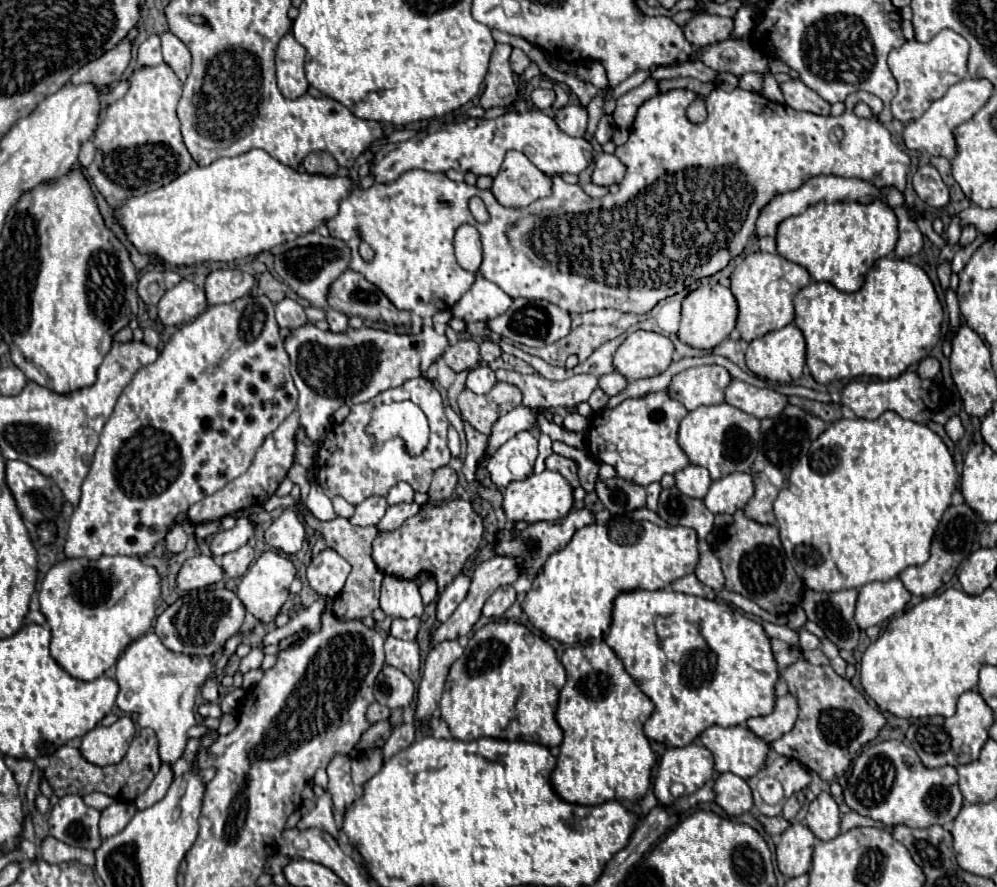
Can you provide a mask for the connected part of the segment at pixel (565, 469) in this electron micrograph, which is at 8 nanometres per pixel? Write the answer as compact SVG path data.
M551 454L547 460L545 460L545 466L547 470L553 470L553 472L559 472L561 476L565 476L565 480L571 484L571 488L579 488L579 476L577 476L577 464L565 456L559 456L559 454Z

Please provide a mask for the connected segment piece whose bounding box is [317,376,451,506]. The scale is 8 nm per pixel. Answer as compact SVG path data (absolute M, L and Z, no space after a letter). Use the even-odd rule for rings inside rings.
M419 376L415 380L407 380L401 388L393 388L393 390L387 390L385 394L381 394L379 400L381 402L385 402L385 400L387 402L397 402L397 400L415 402L429 420L431 436L429 436L427 448L421 452L421 456L409 456L409 452L405 452L405 444L401 444L401 438L389 440L381 448L377 448L375 438L371 434L367 434L367 430L365 430L369 424L373 406L375 406L373 400L351 406L351 414L345 418L343 424L335 426L329 432L327 440L323 442L323 446L319 448L319 454L317 454L317 484L325 490L325 494L329 498L341 496L349 504L357 506L369 496L387 496L389 488L401 480L411 484L413 490L417 490L417 492L427 492L433 472L441 466L449 464L449 460L451 460L451 454L447 448L449 420L443 412L443 398L429 378Z

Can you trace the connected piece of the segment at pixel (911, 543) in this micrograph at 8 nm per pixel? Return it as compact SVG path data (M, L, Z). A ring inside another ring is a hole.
M885 412L877 420L861 420L861 418L847 420L847 418L841 418L841 420L833 422L811 444L809 457L807 455L801 456L793 466L793 472L789 476L789 486L785 486L779 492L777 500L773 502L775 525L781 532L783 550L787 554L787 558L791 560L791 564L795 566L797 576L805 582L805 586L809 586L811 590L819 590L819 592L837 592L837 590L847 590L847 588L861 588L863 584L869 584L869 582L875 582L875 580L887 582L891 578L897 578L905 568L919 566L919 564L927 562L929 546L931 546L935 528L937 528L943 512L951 506L951 494L955 490L955 484L957 484L957 472L955 472L953 458L951 458L947 446L943 444L943 440L933 430L929 430L925 424L903 420L895 412Z

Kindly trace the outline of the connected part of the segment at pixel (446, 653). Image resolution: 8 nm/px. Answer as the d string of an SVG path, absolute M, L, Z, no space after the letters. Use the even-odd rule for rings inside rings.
M459 638L443 640L441 644L433 646L427 660L425 670L419 684L419 696L417 696L417 718L429 718L441 698L447 672L451 664L463 654L463 646L459 644Z

